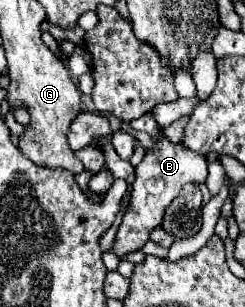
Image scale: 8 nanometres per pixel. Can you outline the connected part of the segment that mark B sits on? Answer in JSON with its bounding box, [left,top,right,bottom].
[113,139,207,259]

